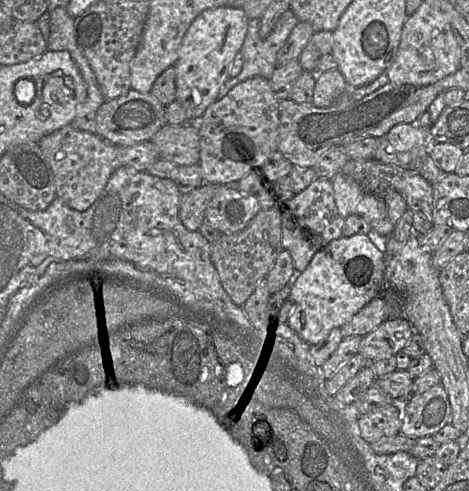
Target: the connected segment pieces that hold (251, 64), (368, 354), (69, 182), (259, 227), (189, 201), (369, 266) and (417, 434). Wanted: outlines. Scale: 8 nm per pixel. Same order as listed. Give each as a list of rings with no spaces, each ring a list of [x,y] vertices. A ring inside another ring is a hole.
[[[289,9],[278,19],[274,29],[266,38],[259,35],[260,19],[248,20],[247,32],[240,48],[243,66],[235,77],[229,77],[221,87],[218,99],[224,97],[231,88],[246,79],[260,76],[270,79],[276,68],[276,55],[283,46],[298,19]]]
[[[404,317],[387,319],[362,337],[359,353],[369,363],[395,357],[398,352],[403,351],[414,332],[411,323]]]
[[[71,124],[45,135],[38,144],[52,169],[56,197],[79,212],[87,210],[95,202],[118,168],[146,172],[159,159],[158,149],[151,141],[133,146],[115,145],[97,134],[78,130]]]
[[[274,206],[259,211],[238,233],[221,235],[219,240],[210,246],[210,260],[225,292],[236,305],[243,306],[258,283],[266,277],[282,250],[281,210]]]
[[[203,183],[180,197],[179,219],[189,231],[198,231],[205,221],[205,210],[215,194],[216,185]]]
[[[365,234],[342,236],[315,253],[304,271],[292,281],[289,293],[291,329],[313,346],[334,328],[348,323],[385,287],[385,256]]]
[[[441,383],[408,403],[399,404],[402,409],[400,433],[416,440],[434,435],[451,421],[448,394]]]

